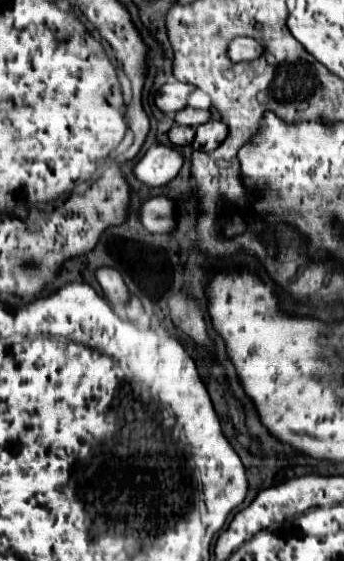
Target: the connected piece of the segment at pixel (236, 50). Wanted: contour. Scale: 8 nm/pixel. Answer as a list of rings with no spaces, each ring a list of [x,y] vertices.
[[[235,37],[227,47],[227,57],[231,61],[253,61],[263,53],[263,45],[251,37]]]

